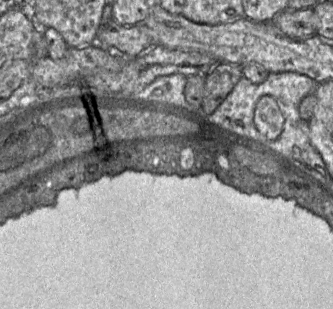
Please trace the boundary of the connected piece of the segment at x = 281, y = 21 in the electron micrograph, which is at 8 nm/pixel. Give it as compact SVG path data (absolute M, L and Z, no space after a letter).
M313 8L284 10L271 22L292 39L304 40L316 34Z

